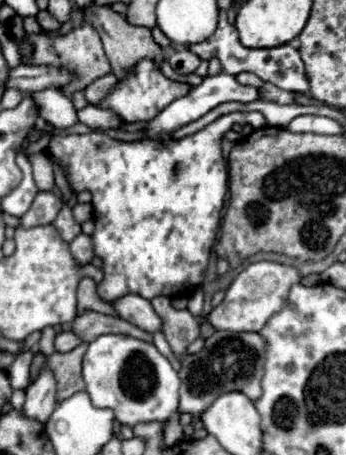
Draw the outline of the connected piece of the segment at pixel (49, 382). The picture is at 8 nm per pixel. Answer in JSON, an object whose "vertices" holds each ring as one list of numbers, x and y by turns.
{"vertices":[[43,369,35,383,27,389,27,399,23,405,23,415,45,423,57,405,57,379,51,369]]}

